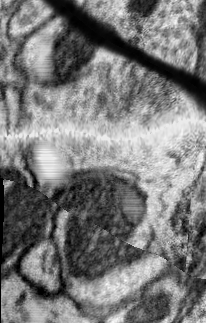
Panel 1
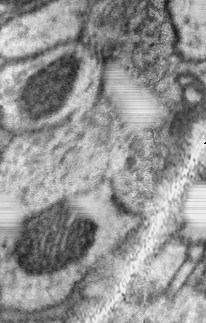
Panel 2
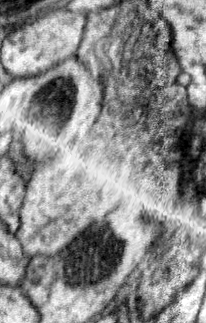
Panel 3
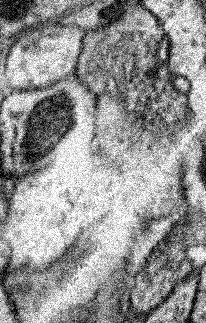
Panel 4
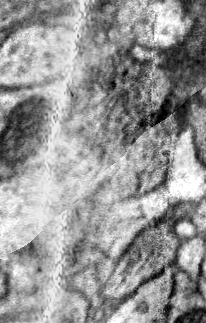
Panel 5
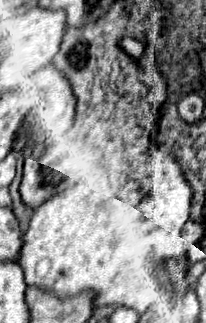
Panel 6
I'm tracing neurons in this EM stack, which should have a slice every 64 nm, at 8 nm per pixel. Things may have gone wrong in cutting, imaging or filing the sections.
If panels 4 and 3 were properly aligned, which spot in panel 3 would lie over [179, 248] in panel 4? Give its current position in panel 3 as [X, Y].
[180, 258]

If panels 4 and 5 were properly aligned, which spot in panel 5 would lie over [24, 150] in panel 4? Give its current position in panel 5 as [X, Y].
[5, 145]

